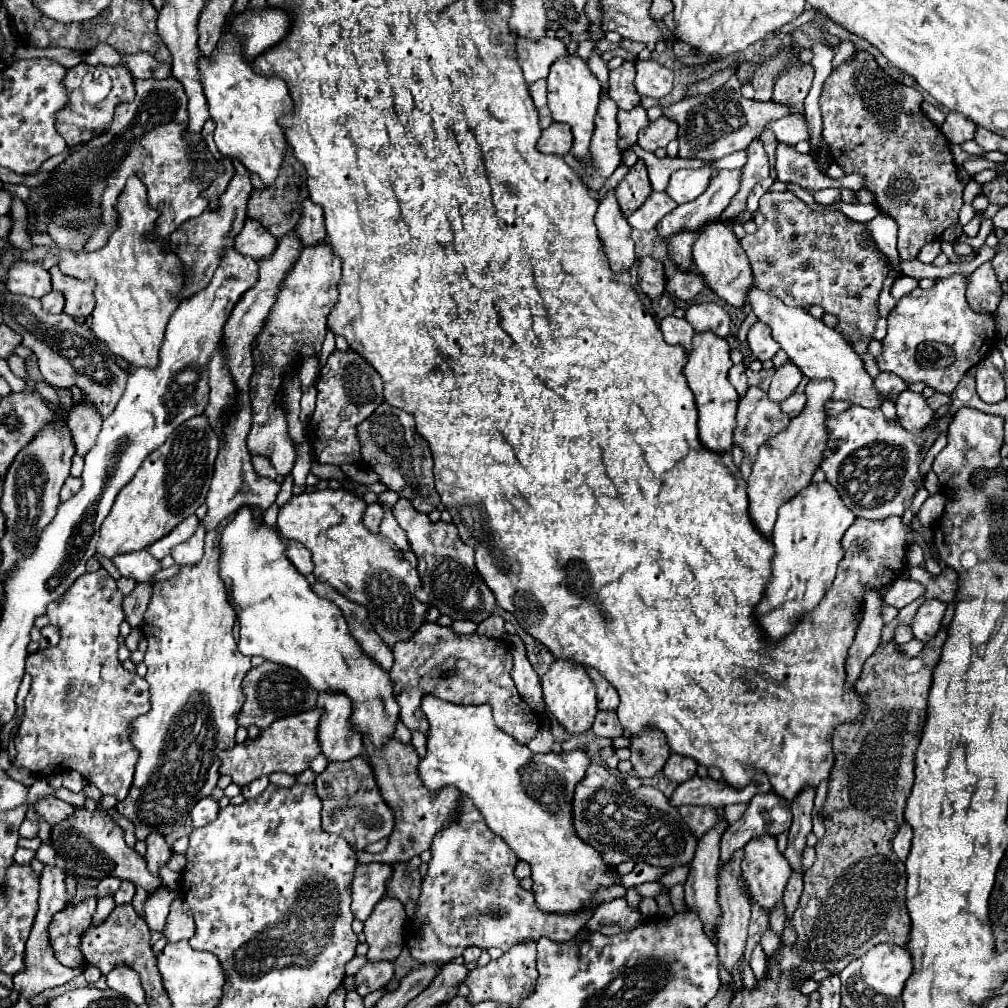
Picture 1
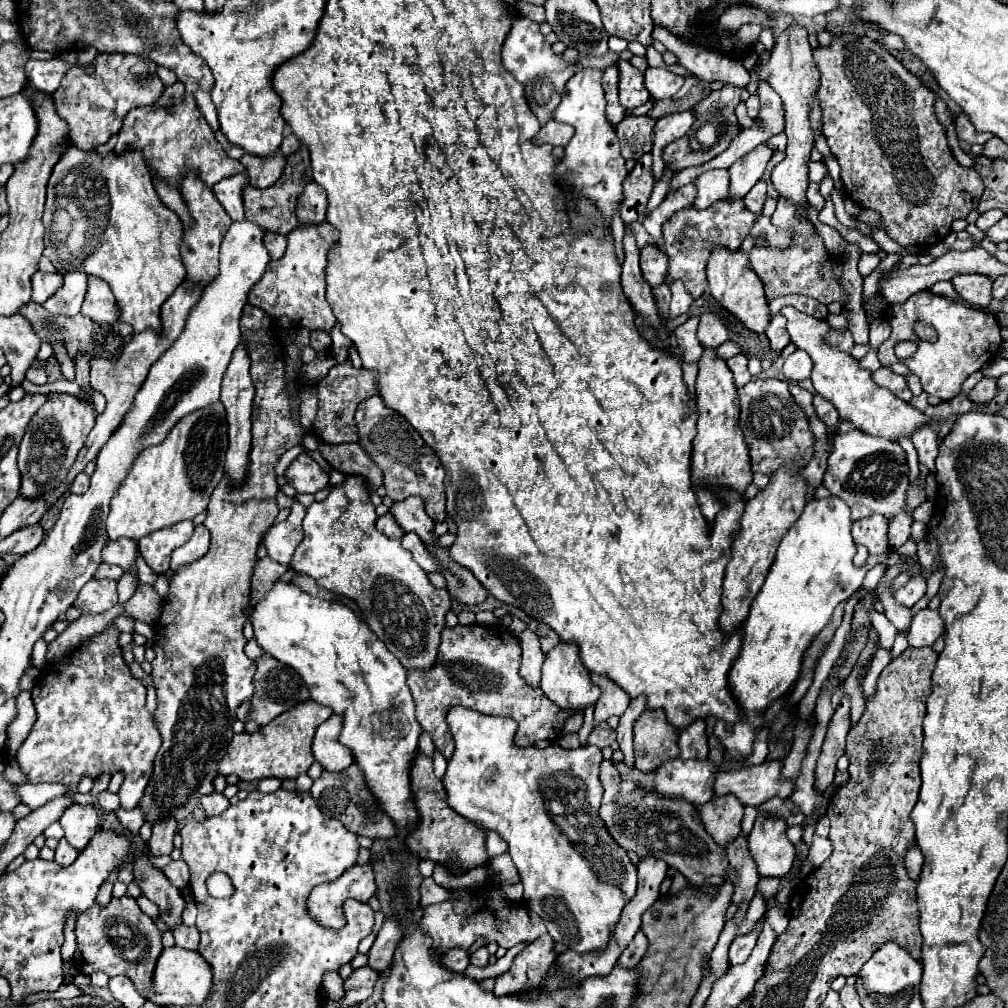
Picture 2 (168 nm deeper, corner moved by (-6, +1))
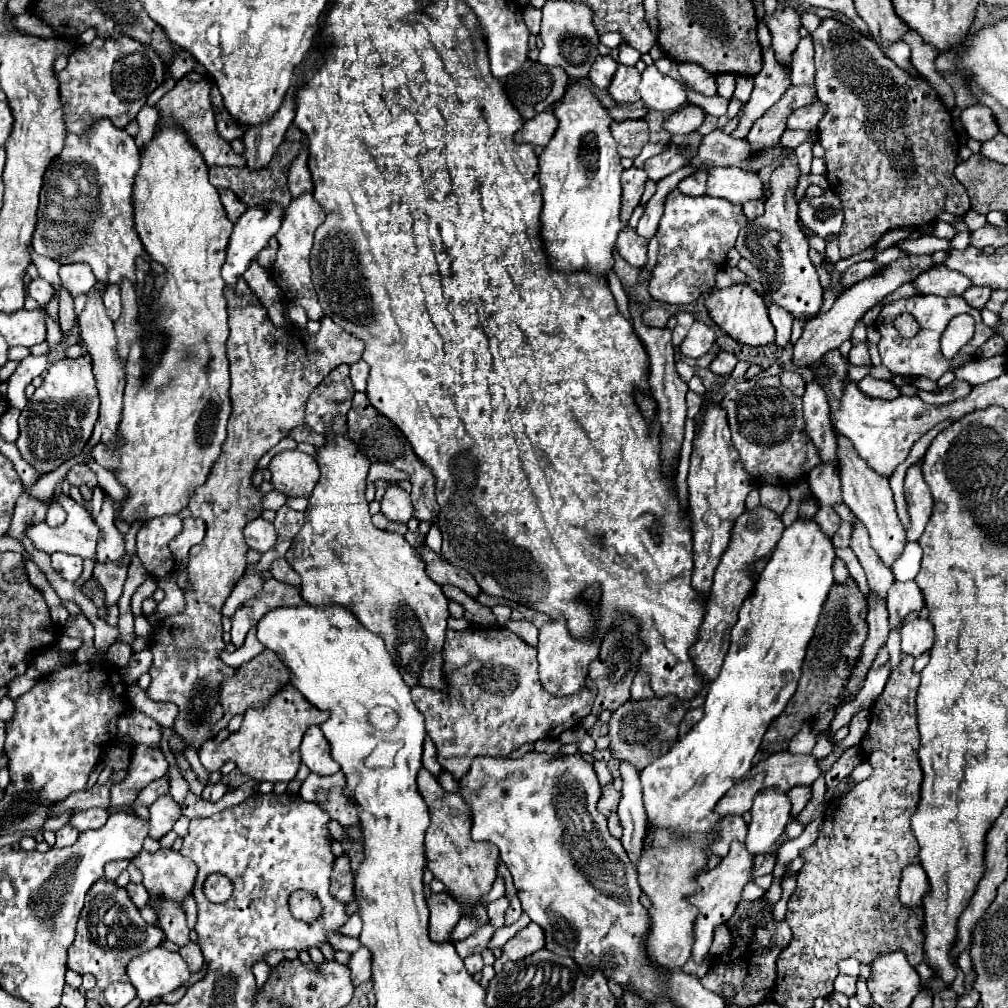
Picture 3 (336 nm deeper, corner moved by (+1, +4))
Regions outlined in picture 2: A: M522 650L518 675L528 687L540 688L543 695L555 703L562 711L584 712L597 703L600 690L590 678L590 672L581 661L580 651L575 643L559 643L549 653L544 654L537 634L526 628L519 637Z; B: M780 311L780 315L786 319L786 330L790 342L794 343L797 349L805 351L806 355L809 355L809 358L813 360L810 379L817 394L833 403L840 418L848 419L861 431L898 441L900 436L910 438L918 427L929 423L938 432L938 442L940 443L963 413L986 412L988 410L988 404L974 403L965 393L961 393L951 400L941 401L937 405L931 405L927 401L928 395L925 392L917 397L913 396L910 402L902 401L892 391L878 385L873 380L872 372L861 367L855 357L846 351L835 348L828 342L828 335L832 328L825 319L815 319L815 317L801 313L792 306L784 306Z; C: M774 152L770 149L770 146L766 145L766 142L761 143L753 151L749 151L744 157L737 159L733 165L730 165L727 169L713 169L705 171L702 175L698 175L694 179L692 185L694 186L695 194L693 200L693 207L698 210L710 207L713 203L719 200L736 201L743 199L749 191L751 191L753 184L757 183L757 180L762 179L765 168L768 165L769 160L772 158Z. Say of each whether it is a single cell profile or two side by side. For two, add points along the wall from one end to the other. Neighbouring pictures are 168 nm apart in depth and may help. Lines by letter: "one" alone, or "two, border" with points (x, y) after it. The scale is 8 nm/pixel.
A: two, border (545, 654), (541, 665), (539, 686)
B: two, border (909, 403), (928, 418), (934, 420), (938, 425), (938, 431)
C: two, border (727, 169), (729, 181), (725, 199)

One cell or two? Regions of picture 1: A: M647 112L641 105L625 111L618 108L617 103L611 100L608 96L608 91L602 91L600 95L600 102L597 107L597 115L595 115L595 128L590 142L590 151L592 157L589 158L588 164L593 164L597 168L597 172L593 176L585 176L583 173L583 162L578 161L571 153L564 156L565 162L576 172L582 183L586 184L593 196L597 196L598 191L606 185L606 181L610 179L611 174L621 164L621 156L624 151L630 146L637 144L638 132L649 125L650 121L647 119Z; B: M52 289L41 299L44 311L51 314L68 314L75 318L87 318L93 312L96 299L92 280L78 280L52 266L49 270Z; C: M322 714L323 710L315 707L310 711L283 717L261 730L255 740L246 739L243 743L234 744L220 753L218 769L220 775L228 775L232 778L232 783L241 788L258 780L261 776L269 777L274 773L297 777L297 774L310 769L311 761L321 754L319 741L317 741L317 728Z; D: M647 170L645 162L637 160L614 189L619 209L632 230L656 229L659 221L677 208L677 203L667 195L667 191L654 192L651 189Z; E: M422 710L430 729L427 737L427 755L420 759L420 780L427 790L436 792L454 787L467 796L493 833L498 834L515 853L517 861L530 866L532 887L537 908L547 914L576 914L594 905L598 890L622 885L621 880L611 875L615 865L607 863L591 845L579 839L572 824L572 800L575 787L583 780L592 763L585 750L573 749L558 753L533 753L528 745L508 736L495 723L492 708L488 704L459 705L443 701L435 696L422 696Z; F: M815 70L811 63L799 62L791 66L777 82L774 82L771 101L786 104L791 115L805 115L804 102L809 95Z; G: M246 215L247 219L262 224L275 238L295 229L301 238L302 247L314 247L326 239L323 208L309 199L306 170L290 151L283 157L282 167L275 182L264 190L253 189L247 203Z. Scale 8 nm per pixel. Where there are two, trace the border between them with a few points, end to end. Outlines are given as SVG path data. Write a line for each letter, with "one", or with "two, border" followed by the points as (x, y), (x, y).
A: two, border (620, 109), (615, 116), (617, 122), (616, 145), (622, 152)
B: two, border (52, 289), (54, 288), (62, 293), (64, 299), (63, 312)
C: one
D: two, border (653, 192), (633, 213), (626, 217)
E: one
F: one
G: two, border (308, 197), (301, 203), (300, 216), (294, 228)

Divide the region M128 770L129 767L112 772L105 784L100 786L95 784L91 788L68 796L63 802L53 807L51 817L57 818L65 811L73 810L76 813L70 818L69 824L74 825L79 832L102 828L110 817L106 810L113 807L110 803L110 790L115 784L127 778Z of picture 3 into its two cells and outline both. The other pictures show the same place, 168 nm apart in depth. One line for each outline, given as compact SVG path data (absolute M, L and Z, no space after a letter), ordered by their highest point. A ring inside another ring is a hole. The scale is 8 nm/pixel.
M129 767L124 768L124 770L118 770L118 772L112 772L111 776L107 780L108 782L105 784L100 786L95 784L95 786L91 786L91 788L82 790L81 792L73 793L73 795L68 796L68 798L63 800L63 802L53 807L51 817L57 818L62 813L69 810L81 811L92 807L106 810L112 808L113 806L110 803L110 790L115 784L123 782L123 780L127 778L128 770Z
M92 807L87 810L76 811L70 818L69 824L74 825L74 828L82 833L86 830L102 828L106 825L109 817L110 814L106 809Z

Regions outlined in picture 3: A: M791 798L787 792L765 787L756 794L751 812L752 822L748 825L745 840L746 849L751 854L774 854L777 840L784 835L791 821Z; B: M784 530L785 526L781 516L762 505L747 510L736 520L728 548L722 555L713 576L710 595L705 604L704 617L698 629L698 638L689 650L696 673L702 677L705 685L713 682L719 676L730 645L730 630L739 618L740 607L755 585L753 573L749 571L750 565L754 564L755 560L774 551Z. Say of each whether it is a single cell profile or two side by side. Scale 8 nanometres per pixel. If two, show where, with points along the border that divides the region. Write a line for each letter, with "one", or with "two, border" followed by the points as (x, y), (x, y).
A: one
B: one

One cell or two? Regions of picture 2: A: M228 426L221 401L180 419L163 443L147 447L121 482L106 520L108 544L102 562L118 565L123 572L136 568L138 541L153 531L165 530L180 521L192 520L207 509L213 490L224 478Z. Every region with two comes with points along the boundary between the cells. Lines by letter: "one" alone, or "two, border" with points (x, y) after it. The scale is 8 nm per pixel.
A: two, border (108, 542), (116, 541), (122, 537), (131, 538), (137, 542)

